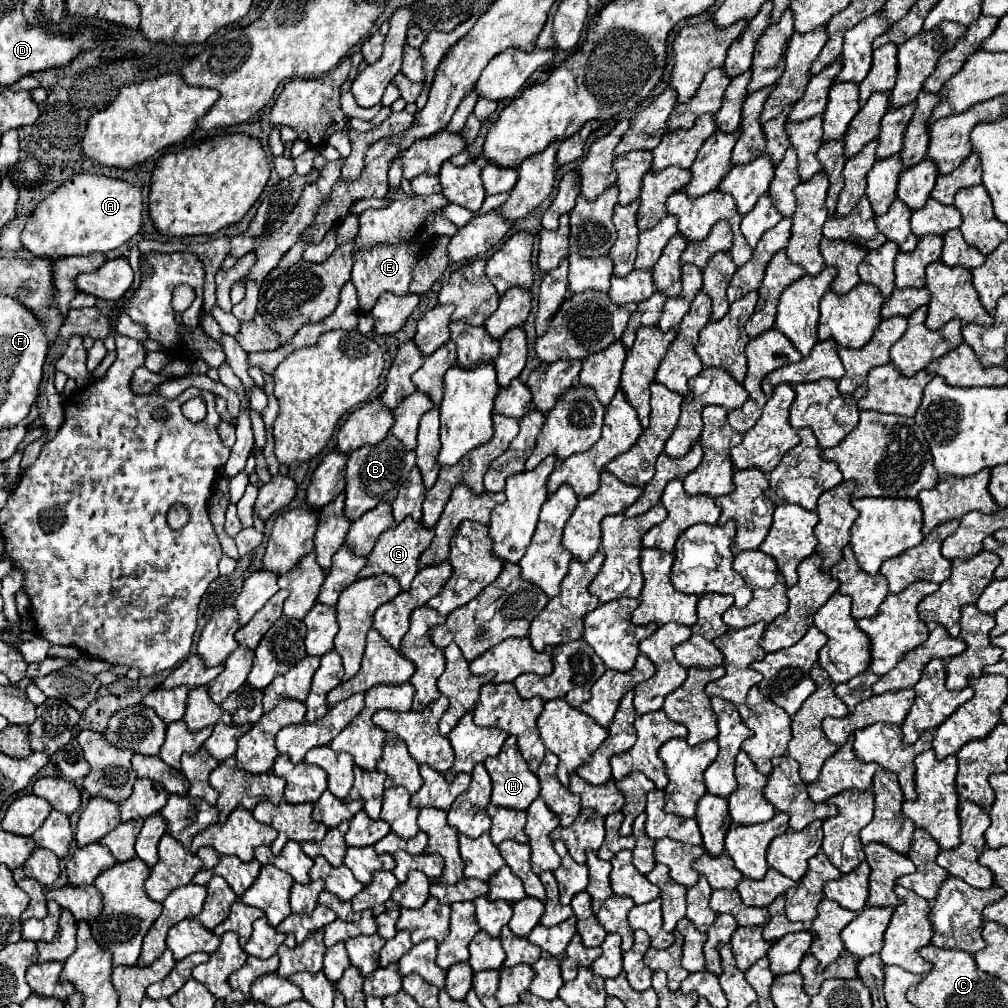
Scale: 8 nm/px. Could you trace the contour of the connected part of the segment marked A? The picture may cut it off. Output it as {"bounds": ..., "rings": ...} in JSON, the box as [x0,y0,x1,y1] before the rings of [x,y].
{"bounds":[21,175,141,259],"rings":[[[73,175],[57,191],[47,195],[21,231],[23,247],[41,259],[107,253],[127,243],[141,229],[141,191],[121,179],[101,175]]]}

